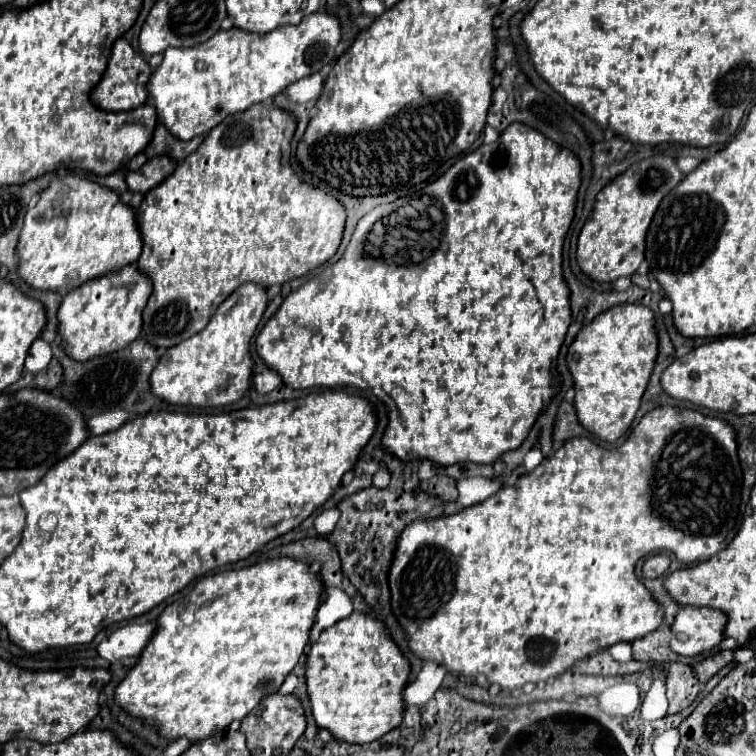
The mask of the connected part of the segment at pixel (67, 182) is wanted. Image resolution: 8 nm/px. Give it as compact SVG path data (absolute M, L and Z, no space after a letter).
M64 175L50 183L36 201L34 207L28 209L24 217L24 227L18 237L16 253L18 253L18 277L24 279L30 287L40 291L54 291L56 293L70 293L72 289L84 285L86 281L98 279L108 273L120 271L124 265L134 263L142 251L142 239L136 227L134 209L120 203L118 195L98 183L92 183L82 177Z

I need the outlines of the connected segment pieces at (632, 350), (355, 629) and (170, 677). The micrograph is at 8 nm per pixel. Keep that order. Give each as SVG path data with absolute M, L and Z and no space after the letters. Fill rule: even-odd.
M616 305L580 329L568 349L568 371L576 391L574 409L578 421L598 439L612 443L630 429L646 391L656 353L658 337L654 331L654 313L642 305Z
M352 613L350 617L334 623L332 627L324 629L316 643L310 645L310 653L306 655L306 687L308 699L312 705L312 717L320 729L332 733L336 741L344 741L350 745L372 743L386 735L390 729L400 725L402 721L402 689L410 675L410 663L402 657L398 645L390 639L388 629L372 615L366 613Z
M286 557L284 559L274 559L274 561L264 561L264 563L244 567L244 569L238 569L238 571L224 571L224 573L202 577L182 601L170 603L158 615L156 631L154 631L152 639L142 649L142 653L138 657L138 663L128 671L128 675L120 681L120 685L114 691L116 705L120 709L124 709L130 717L148 721L154 727L154 731L164 739L188 739L190 743L198 743L198 741L204 741L206 737L210 737L210 735L214 735L218 731L224 731L232 721L244 719L246 713L250 713L266 695L276 693L278 687L282 685L282 681L286 679L286 675L298 663L298 657L304 653L304 647L308 643L308 631L312 627L314 615L316 615L318 605L320 605L320 593L322 593L322 583L316 579L316 575L310 573L310 567L306 563L302 563L302 561L294 561L294 559L286 559ZM182 605L192 605L194 607L194 623L192 625L186 625L182 621L182 617L180 617L180 607Z

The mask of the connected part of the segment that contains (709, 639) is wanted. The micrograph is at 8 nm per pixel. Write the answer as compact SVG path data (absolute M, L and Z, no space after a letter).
M680 607L670 627L670 649L678 655L700 655L722 641L724 613L710 607Z

